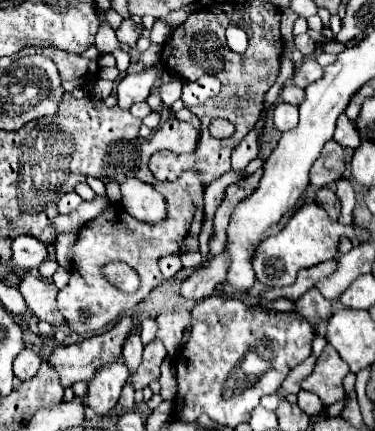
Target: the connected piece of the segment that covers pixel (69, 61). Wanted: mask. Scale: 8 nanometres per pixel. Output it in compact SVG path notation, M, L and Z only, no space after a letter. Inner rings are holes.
M46 47L46 49L26 49L30 53L40 53L50 57L60 73L62 79L62 87L64 91L72 93L74 87L86 87L88 83L92 83L98 75L98 57L100 53L96 51L96 47L92 47L90 51L82 53L82 55L72 55L72 53L64 53L56 47Z

